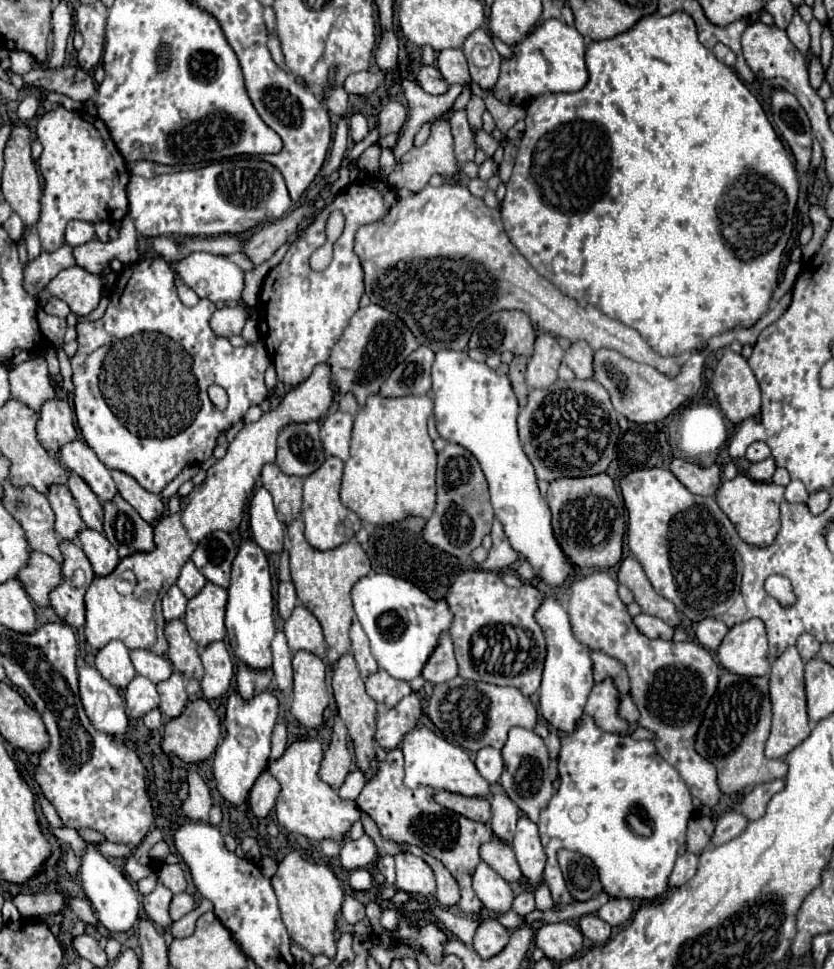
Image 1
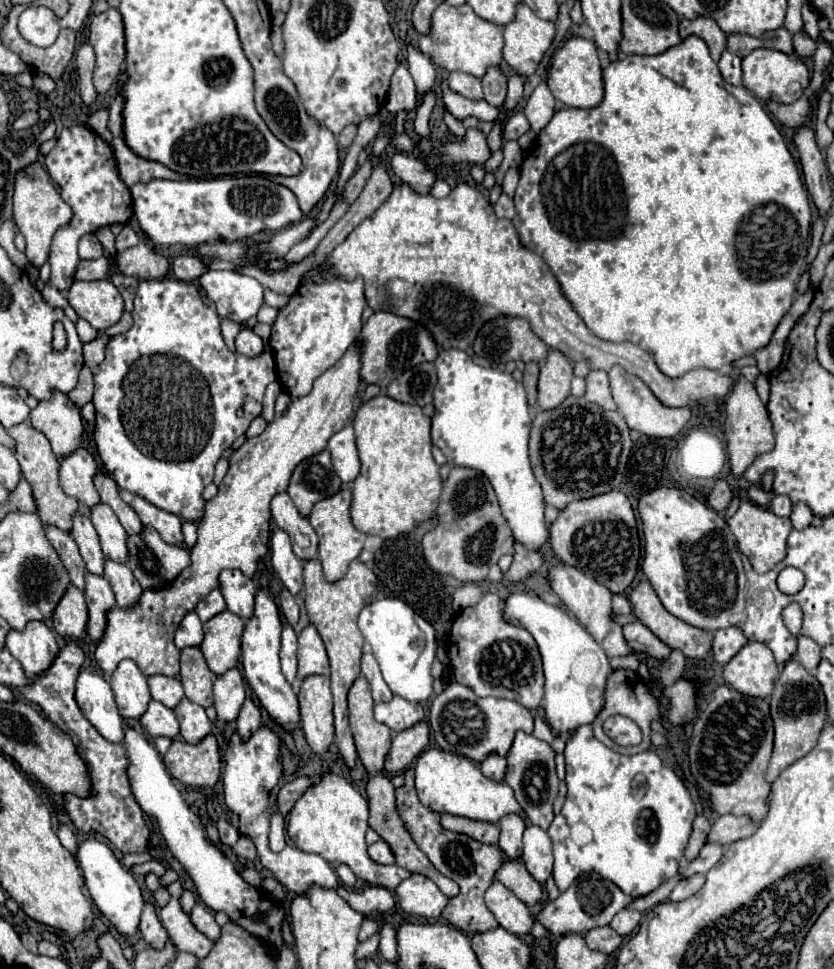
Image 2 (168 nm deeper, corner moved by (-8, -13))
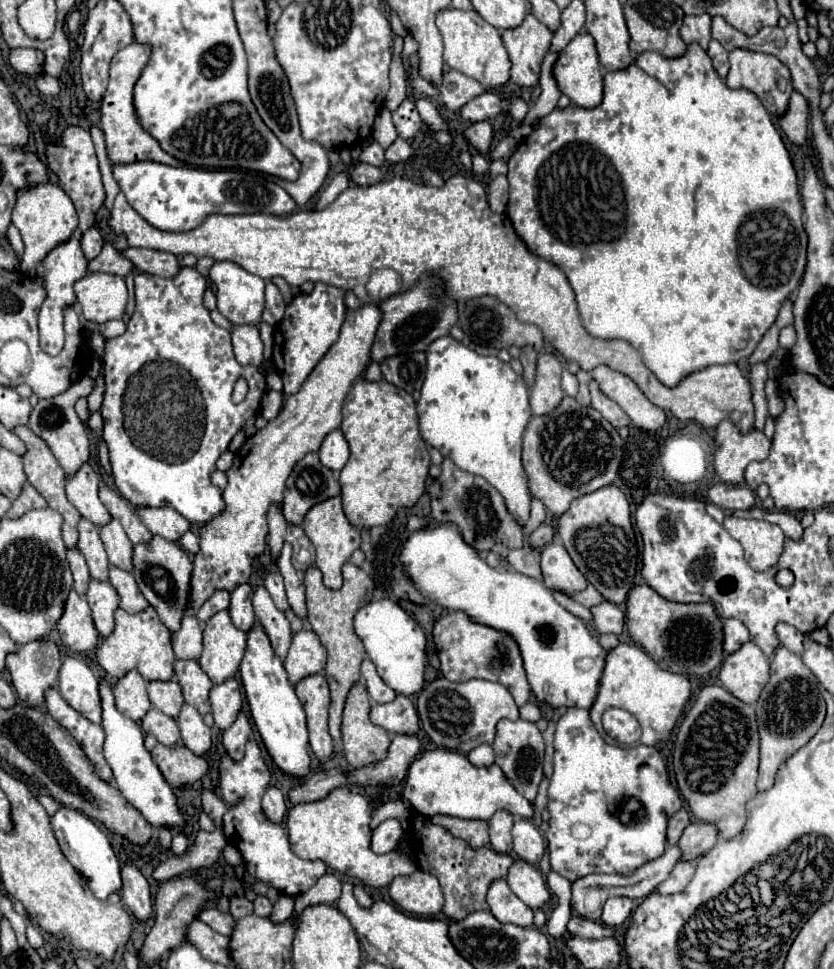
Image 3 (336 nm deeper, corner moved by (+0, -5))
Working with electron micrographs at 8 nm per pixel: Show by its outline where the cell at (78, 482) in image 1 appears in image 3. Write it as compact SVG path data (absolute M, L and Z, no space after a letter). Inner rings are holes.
M112 518L108 524L100 526L100 538L104 542L110 564L132 570L132 542L128 540L120 520Z

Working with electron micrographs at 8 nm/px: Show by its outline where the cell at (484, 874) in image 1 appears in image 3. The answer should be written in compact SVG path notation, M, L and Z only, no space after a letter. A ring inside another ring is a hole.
M494 880L488 888L486 902L490 912L502 924L516 924L516 926L532 926L534 912L526 906L506 884L506 880Z

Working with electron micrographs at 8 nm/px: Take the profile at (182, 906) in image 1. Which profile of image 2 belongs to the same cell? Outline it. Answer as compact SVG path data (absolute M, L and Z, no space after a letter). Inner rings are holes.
M196 904L196 906L192 908L190 918L192 918L192 924L194 924L202 934L206 934L210 940L216 942L216 940L220 938L220 926L216 924L214 914L212 914L208 908L204 908L202 904Z

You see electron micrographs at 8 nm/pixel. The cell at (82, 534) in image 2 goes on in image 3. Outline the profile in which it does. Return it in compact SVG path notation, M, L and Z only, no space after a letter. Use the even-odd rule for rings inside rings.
M80 518L80 522L78 522L78 550L86 558L90 576L94 580L106 582L108 580L108 566L110 566L110 562L108 562L104 544L102 544L100 534L98 534L98 526L94 526L86 518Z

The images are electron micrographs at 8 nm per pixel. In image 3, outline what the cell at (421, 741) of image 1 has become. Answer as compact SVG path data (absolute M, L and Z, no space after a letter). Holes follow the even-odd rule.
M434 748L418 754L414 762L408 768L408 776L404 782L404 804L420 812L424 816L434 816L434 814L446 814L446 816L456 816L456 818L480 818L480 820L490 820L496 810L508 810L514 816L522 818L532 818L534 808L530 802L520 796L512 784L504 778L502 770L492 764L484 768L476 768L470 764L470 760L454 750L446 748Z

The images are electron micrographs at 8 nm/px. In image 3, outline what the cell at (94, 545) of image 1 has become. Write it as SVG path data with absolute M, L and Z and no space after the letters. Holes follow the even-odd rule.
M110 566L110 584L116 588L116 592L120 596L120 608L122 610L136 614L136 612L142 612L148 606L148 602L142 596L132 572Z

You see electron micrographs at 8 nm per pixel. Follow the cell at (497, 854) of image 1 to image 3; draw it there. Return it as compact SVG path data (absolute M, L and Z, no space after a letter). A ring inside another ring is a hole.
M516 858L508 868L506 882L510 890L530 908L542 908L550 900L550 890L546 886L544 876L536 870L536 866Z

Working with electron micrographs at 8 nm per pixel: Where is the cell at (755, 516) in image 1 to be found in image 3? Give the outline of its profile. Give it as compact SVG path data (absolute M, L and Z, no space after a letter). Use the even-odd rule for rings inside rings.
M726 516L724 528L742 544L748 564L758 572L776 564L780 552L784 550L784 532L780 526L766 520Z

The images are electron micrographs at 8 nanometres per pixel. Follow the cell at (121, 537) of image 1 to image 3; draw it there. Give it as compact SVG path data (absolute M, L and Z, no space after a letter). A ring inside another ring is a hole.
M152 536L150 542L146 544L136 544L134 546L134 578L138 582L140 592L144 598L150 602L150 606L156 608L160 620L176 632L180 628L180 618L188 606L188 580L192 572L192 560L188 552L174 542L164 540L162 536Z

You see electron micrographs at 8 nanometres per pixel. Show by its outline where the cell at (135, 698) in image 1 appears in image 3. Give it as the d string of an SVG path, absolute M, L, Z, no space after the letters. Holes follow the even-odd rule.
M150 708L146 712L146 716L142 718L140 726L142 726L142 730L146 734L156 736L156 740L160 744L178 744L178 740L180 740L176 720L172 716L166 716L164 712L160 712L156 708Z

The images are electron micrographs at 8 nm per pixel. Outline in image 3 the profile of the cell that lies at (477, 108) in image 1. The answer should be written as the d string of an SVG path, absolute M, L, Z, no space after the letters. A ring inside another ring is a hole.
M458 70L444 72L442 84L438 86L438 90L440 90L442 102L452 112L460 110L468 100L472 100L474 96L484 92L484 88L482 88L482 84L478 80L472 80L470 76L464 76Z

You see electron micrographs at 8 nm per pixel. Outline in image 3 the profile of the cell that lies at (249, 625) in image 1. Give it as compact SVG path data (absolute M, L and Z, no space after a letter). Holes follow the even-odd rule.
M254 624L248 632L246 652L240 662L242 686L246 692L246 700L250 704L252 720L264 740L266 750L272 760L286 772L296 778L308 774L310 756L308 756L308 730L306 730L306 714L302 702L298 700L294 686L286 678L286 670L282 660L270 646L270 640L262 628L262 624Z

